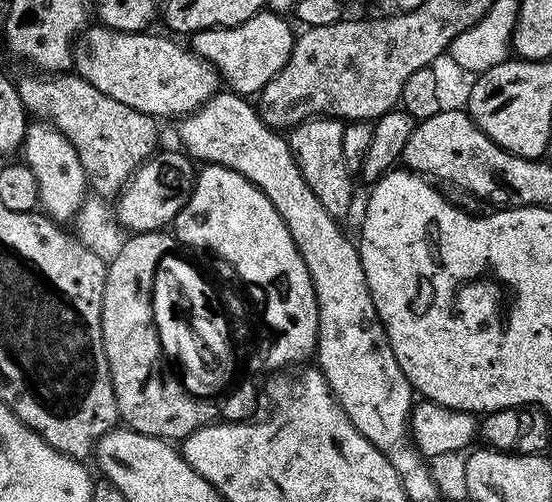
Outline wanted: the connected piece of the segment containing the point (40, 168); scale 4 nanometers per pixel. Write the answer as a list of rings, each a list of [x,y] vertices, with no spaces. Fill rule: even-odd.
[[[48,121],[30,122],[29,127],[25,130],[23,162],[35,173],[41,193],[39,203],[44,214],[54,221],[76,220],[91,183],[85,174],[83,161],[69,138]]]

